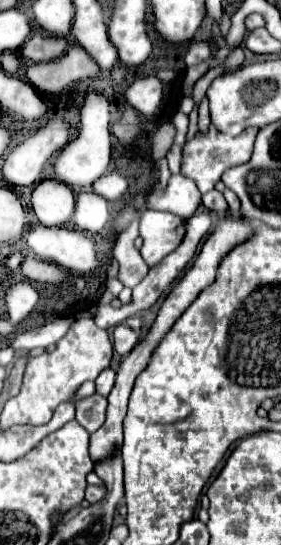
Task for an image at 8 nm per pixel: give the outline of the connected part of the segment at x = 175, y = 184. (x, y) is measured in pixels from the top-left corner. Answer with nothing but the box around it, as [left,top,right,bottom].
[147,174,201,219]

